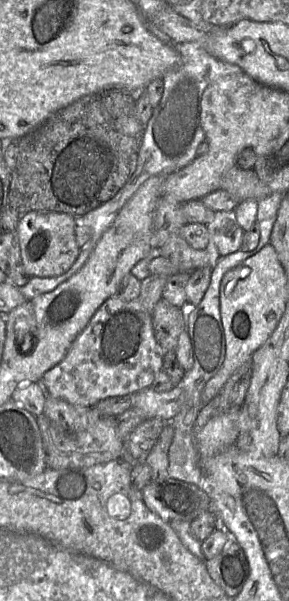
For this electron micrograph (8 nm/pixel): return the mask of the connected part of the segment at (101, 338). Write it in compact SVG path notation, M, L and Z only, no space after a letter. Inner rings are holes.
M114 295L98 308L88 325L73 341L65 357L44 373L40 384L48 396L76 406L94 407L103 399L131 395L150 388L157 373L162 371L163 362L164 353L155 338L152 313L138 299L126 301Z

